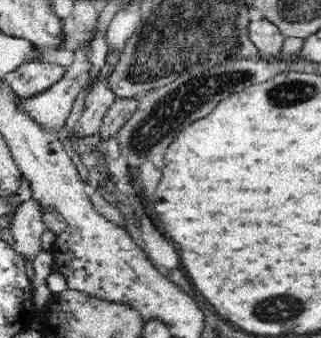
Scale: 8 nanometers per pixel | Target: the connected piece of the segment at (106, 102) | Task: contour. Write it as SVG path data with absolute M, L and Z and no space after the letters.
M108 78L97 81L85 97L84 109L73 131L76 139L97 136L103 116L115 100L113 90L108 86Z

